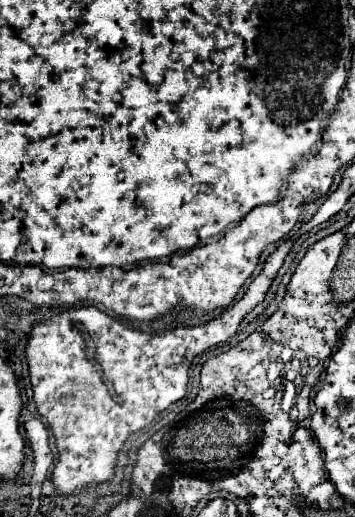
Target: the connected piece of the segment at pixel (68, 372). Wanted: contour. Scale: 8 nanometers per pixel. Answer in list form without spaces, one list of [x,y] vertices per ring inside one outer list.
[[[284,240],[276,248],[276,252],[272,252],[266,258],[262,272],[252,280],[244,296],[238,302],[234,302],[222,316],[206,324],[200,324],[200,326],[184,328],[182,324],[178,324],[176,328],[172,328],[172,334],[164,334],[164,338],[152,338],[152,334],[126,326],[110,318],[108,314],[102,314],[94,306],[72,308],[58,314],[56,318],[48,322],[34,326],[30,334],[30,342],[26,346],[30,382],[32,382],[34,402],[36,402],[38,412],[48,420],[48,424],[52,424],[50,428],[56,438],[56,448],[60,454],[60,460],[52,472],[52,482],[62,494],[76,494],[88,484],[100,484],[100,482],[112,480],[116,454],[122,448],[124,440],[127,440],[131,433],[150,424],[156,418],[156,414],[166,410],[170,404],[184,398],[192,358],[204,352],[206,348],[218,342],[224,342],[236,334],[240,320],[258,302],[262,302],[264,294],[268,292],[268,286],[272,284],[276,272],[282,266],[284,256],[290,250],[290,244],[292,244],[290,240]]]

